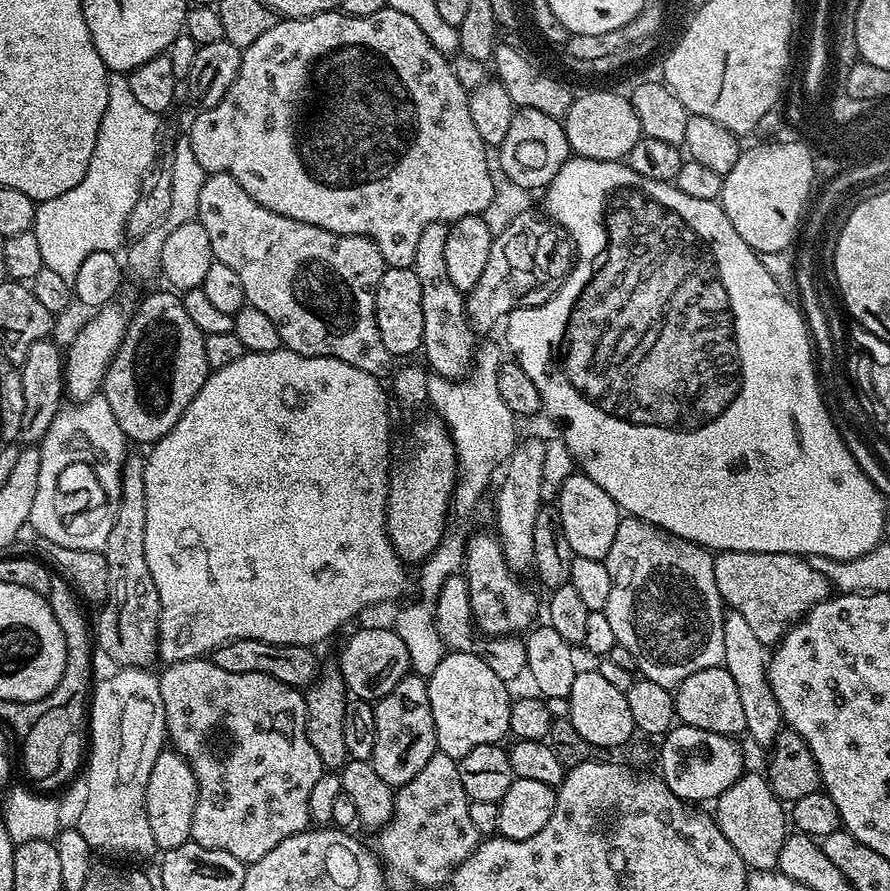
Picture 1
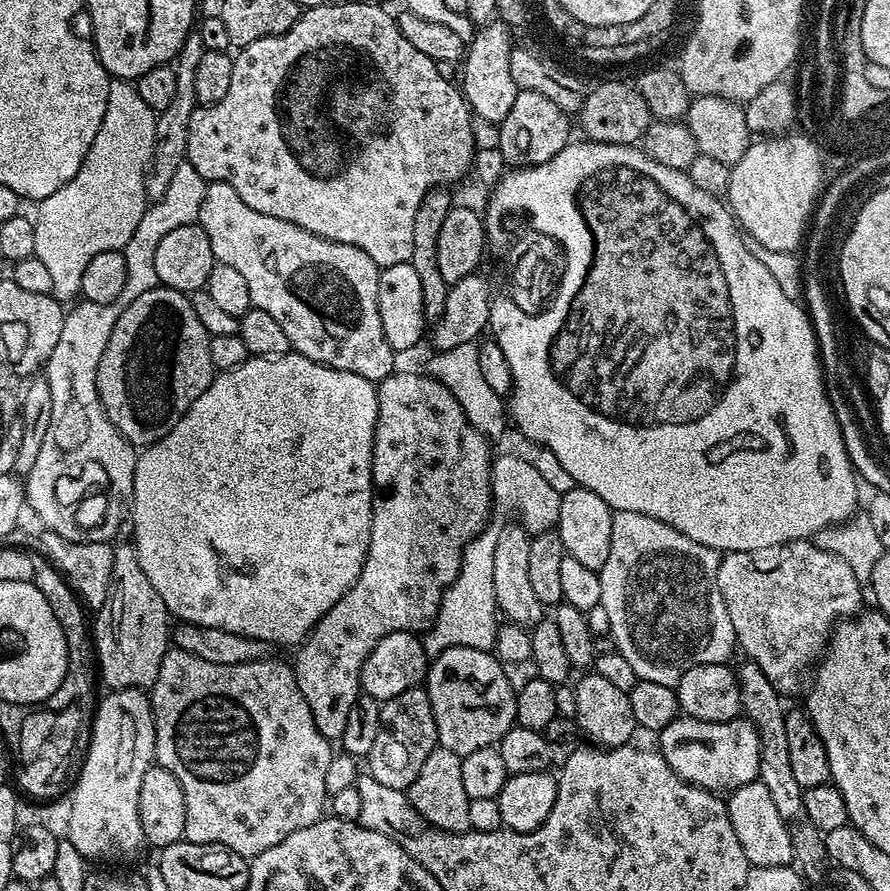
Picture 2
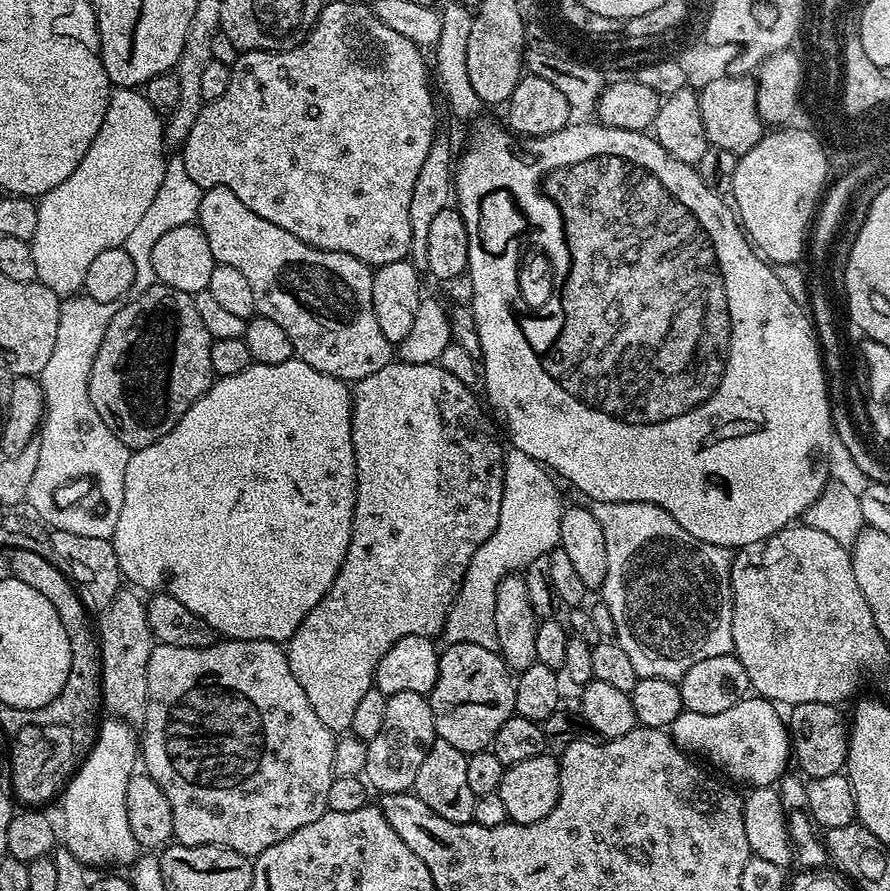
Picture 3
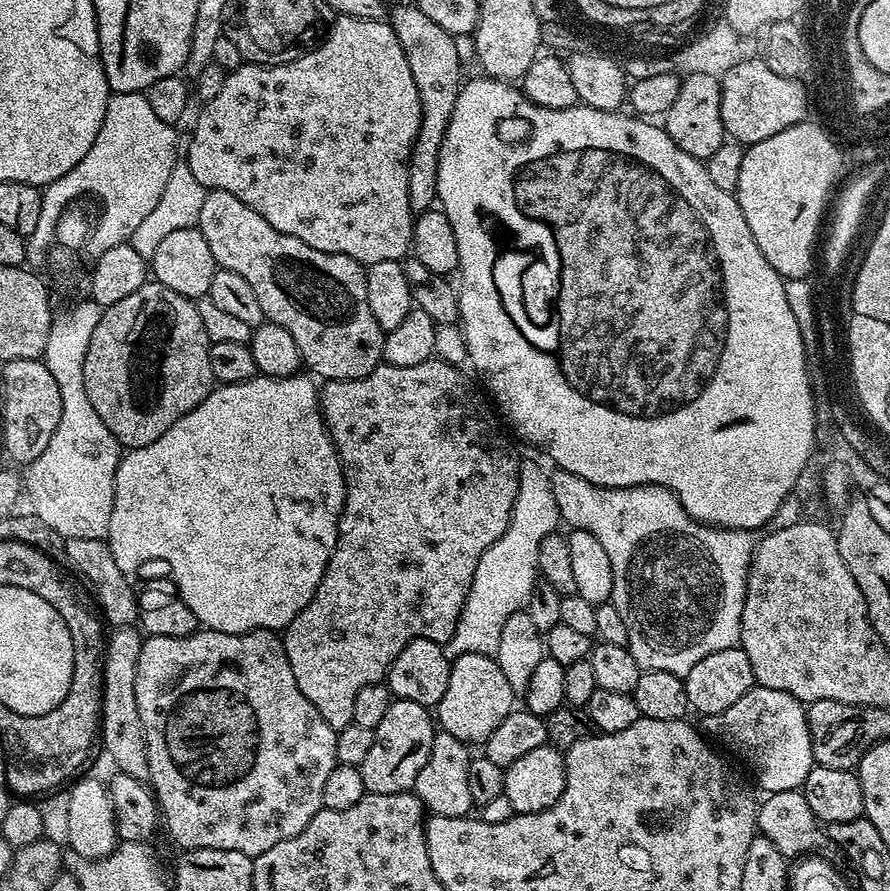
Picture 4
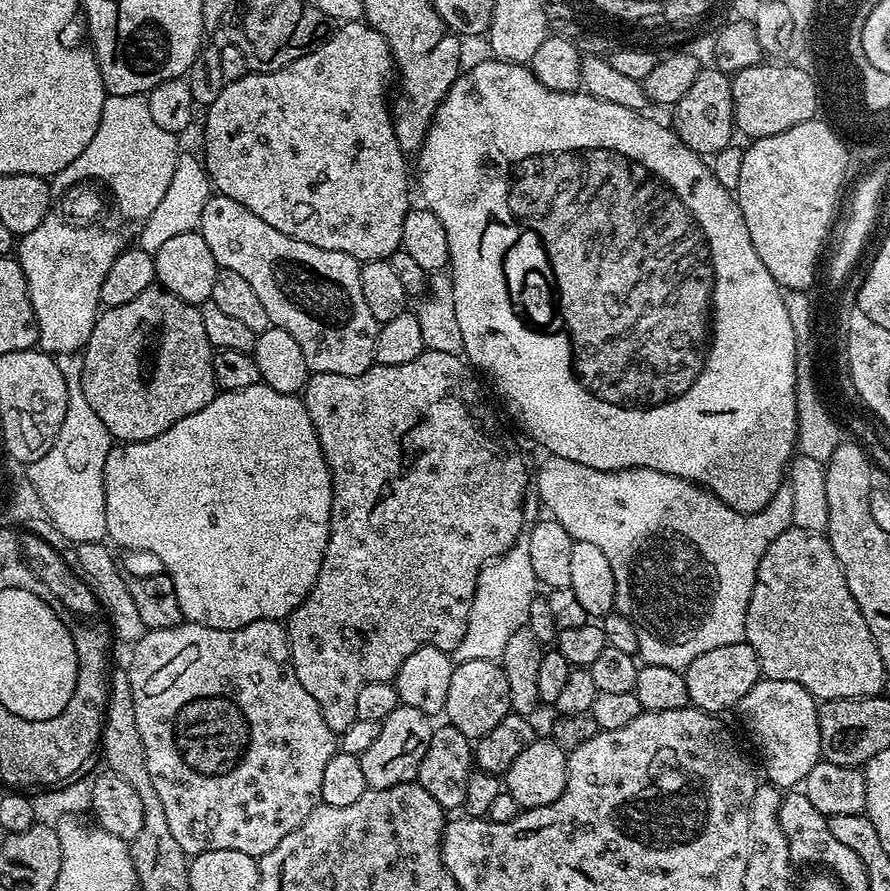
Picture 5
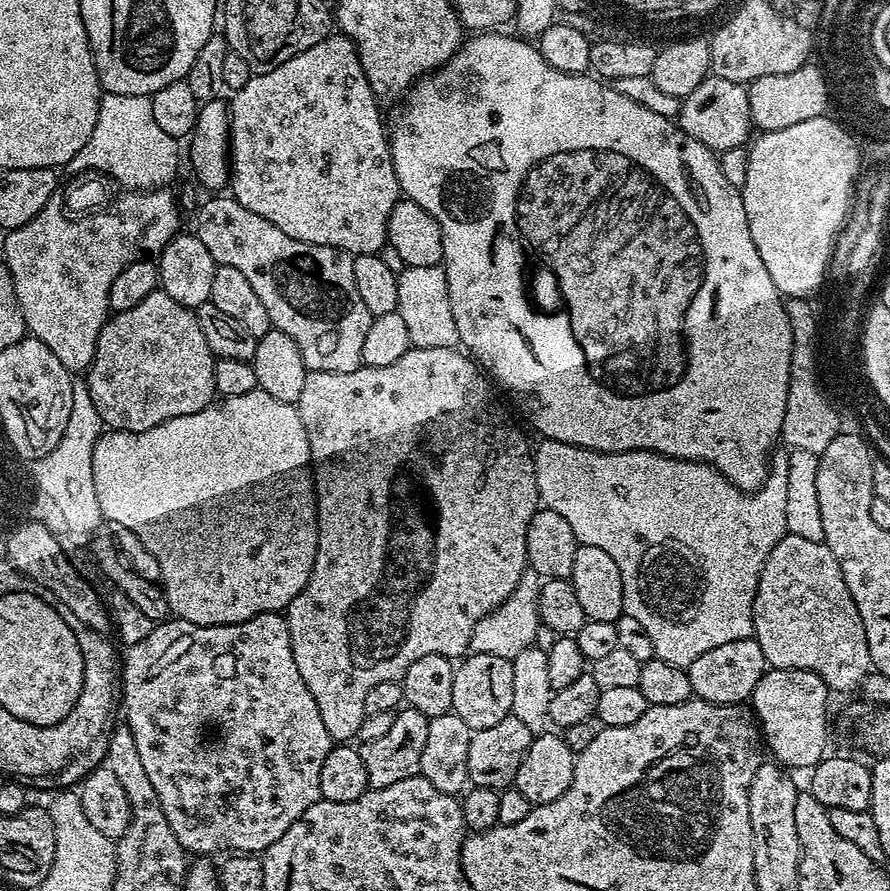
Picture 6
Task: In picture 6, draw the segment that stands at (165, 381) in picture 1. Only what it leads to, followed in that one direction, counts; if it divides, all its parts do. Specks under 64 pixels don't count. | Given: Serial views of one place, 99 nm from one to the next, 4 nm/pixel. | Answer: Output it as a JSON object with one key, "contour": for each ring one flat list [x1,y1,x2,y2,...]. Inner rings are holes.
{"contour":[[163,290,152,292,138,306,130,306,130,310,109,315,107,322,102,326,102,334,98,334,98,346,94,350,92,365,86,370,86,383,90,392,90,399,101,416,101,422,109,429,118,432,141,432,150,430,154,426,162,426,162,422,170,422,170,418,182,418,186,414,198,414,198,410,207,408,217,399,216,387,214,386,214,366,217,357,213,356,210,346,206,346,206,337,202,335,202,326,198,326,195,311,170,298]]}

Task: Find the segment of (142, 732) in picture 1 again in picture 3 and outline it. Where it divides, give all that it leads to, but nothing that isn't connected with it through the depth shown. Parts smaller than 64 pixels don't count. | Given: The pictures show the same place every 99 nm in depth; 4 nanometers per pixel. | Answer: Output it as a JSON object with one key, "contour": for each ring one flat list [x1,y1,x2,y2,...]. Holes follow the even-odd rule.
{"contour":[[104,720,99,725,92,749,62,792,62,847,92,870,127,869,136,863,142,852,126,818,126,790,138,768,138,736,132,732,135,732,133,725,123,720]]}

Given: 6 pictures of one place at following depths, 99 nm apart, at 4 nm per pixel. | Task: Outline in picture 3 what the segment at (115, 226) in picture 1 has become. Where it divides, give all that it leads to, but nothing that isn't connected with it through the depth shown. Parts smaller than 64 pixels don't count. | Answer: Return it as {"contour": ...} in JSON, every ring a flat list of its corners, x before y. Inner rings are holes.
{"contour":[[116,88,108,100,102,127,98,134,94,134,94,142,90,142,90,150,86,150,82,162,78,162,78,170,74,170,66,182,58,182,54,190,39,197,36,205,38,230,34,230,34,238,30,242,34,266,38,266,36,280,54,290,56,296,67,298,77,295,83,289,90,262,94,262,102,250,123,248,129,233,144,217,162,185,166,161,164,126,161,113,156,112,150,102,146,102,143,91]]}

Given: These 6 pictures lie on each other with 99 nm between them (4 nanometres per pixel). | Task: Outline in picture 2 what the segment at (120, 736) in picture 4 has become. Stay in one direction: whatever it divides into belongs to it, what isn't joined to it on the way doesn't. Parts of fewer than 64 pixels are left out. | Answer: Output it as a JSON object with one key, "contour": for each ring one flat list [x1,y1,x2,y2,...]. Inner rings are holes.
{"contour":[[117,543,112,549,114,566,110,570,108,596,94,616,98,676,112,690,151,690,158,678,162,658,170,650,170,613,158,590,150,586,150,578,146,578,142,562,138,562,135,543,127,543]]}

